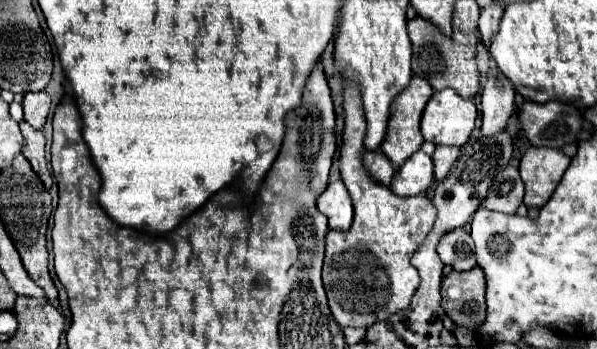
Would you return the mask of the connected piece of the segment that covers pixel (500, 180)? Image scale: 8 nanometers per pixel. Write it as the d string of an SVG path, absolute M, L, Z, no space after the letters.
M506 166L492 182L488 196L482 200L482 208L504 214L514 214L524 198L524 182L518 168Z

